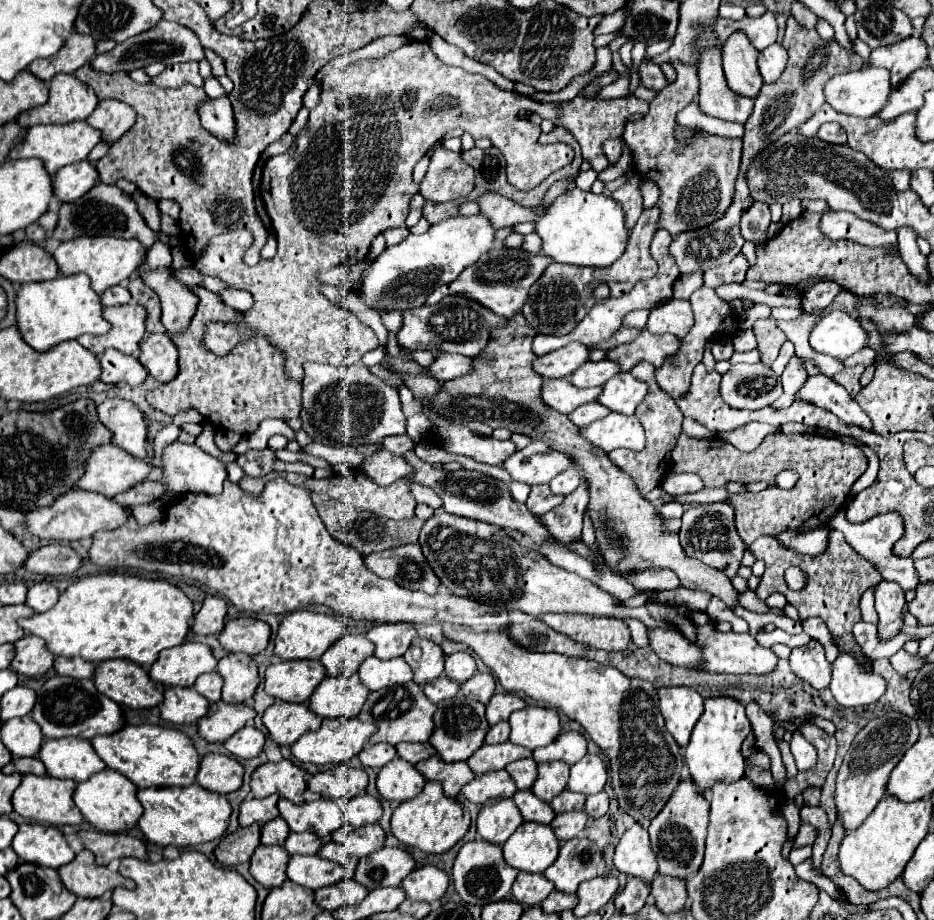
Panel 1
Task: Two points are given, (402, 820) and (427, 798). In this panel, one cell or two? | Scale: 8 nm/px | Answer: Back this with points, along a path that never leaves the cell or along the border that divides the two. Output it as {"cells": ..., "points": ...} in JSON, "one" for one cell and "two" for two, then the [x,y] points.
{"cells":"one","points":[[402,818]]}

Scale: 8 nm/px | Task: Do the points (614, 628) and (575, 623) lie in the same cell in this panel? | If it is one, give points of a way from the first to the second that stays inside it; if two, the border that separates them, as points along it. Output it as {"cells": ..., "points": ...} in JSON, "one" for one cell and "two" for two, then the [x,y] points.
{"cells":"one","points":[[595,630]]}

